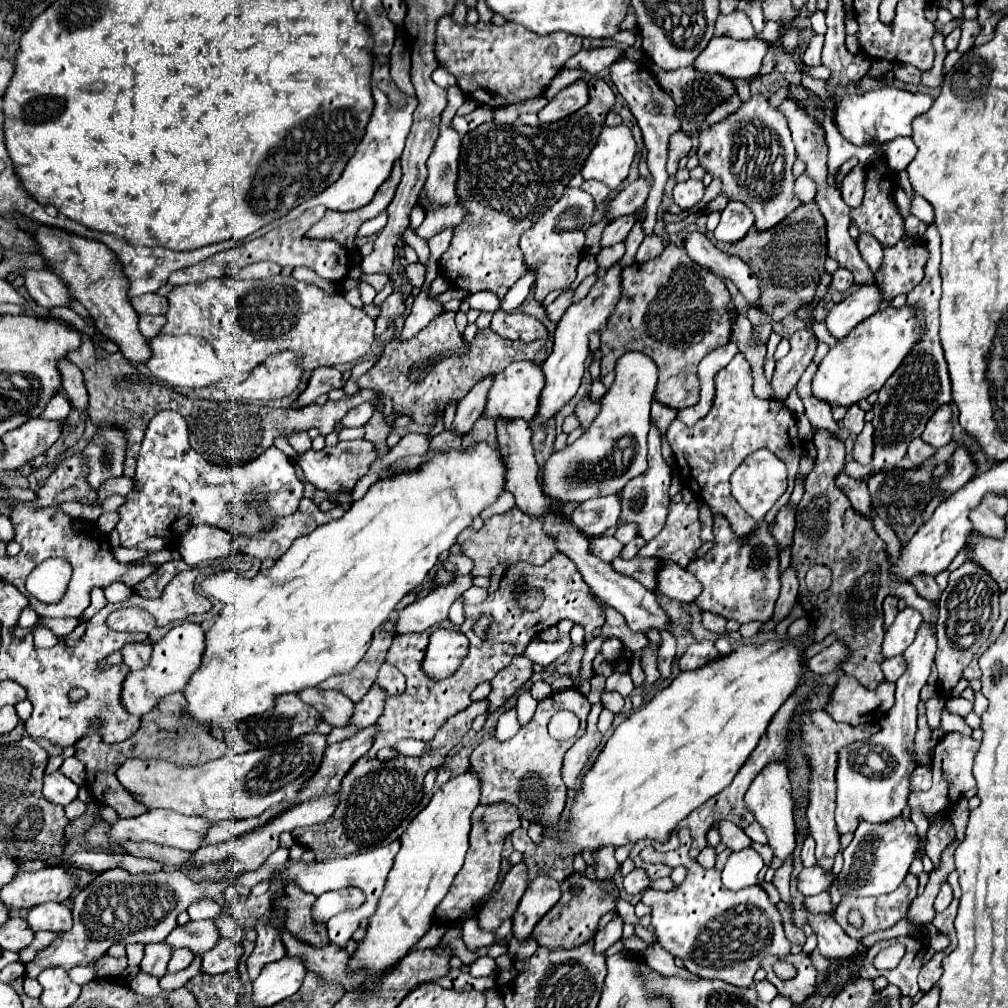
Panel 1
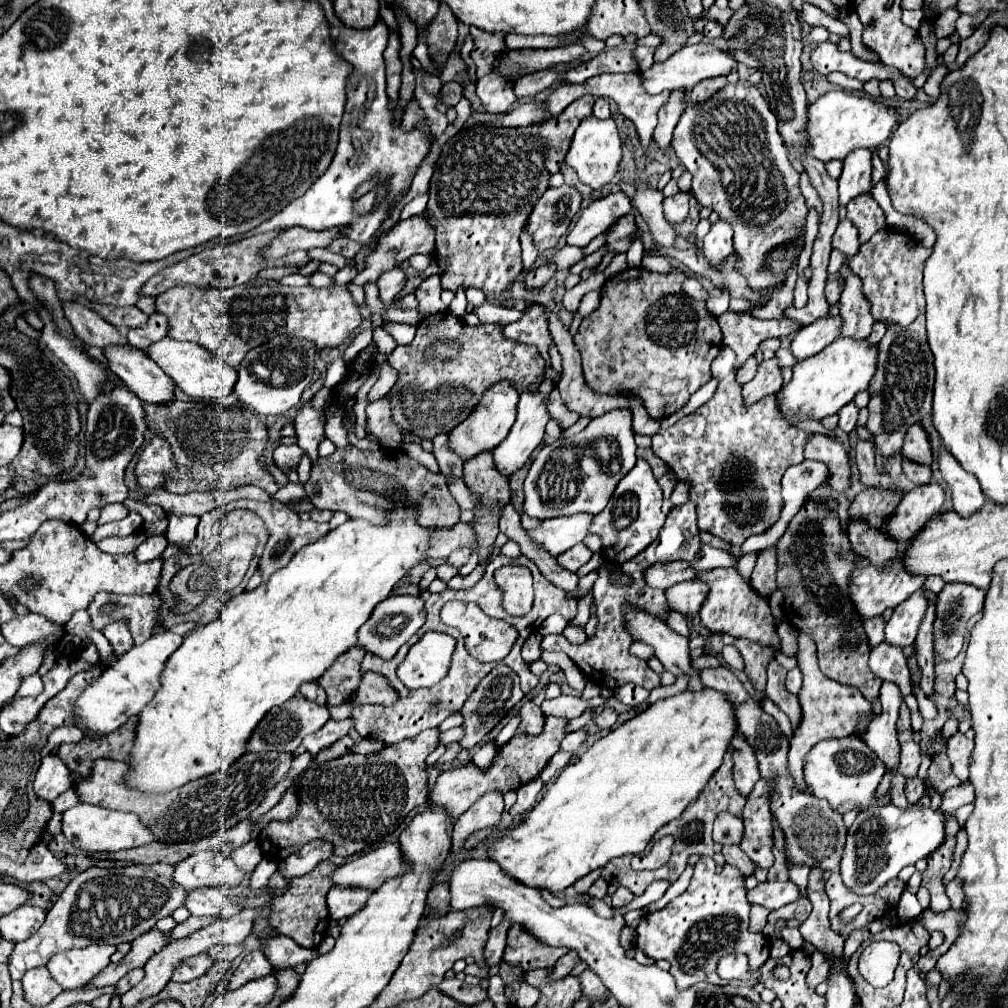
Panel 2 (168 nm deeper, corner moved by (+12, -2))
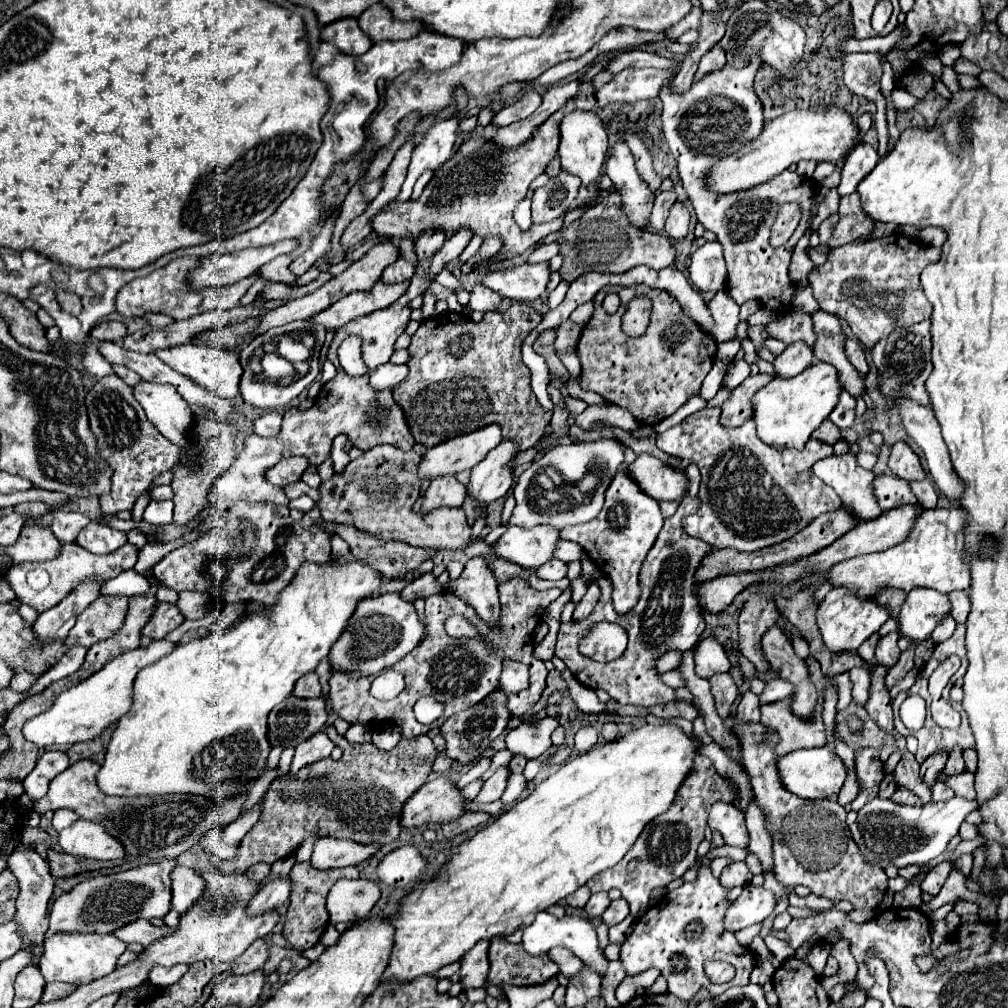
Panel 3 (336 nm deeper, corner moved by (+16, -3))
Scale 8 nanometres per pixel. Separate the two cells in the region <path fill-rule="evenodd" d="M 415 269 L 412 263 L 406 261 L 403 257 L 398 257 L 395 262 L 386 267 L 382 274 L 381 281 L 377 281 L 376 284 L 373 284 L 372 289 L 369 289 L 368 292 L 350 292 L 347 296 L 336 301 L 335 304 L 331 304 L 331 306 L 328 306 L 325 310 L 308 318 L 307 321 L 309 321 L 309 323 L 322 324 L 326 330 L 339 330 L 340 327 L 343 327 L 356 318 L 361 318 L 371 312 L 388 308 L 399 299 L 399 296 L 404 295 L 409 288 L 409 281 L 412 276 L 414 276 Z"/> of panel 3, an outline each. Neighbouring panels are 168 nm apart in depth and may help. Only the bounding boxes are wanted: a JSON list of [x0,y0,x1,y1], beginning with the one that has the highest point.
[[381,257,415,285],[307,281,409,330]]

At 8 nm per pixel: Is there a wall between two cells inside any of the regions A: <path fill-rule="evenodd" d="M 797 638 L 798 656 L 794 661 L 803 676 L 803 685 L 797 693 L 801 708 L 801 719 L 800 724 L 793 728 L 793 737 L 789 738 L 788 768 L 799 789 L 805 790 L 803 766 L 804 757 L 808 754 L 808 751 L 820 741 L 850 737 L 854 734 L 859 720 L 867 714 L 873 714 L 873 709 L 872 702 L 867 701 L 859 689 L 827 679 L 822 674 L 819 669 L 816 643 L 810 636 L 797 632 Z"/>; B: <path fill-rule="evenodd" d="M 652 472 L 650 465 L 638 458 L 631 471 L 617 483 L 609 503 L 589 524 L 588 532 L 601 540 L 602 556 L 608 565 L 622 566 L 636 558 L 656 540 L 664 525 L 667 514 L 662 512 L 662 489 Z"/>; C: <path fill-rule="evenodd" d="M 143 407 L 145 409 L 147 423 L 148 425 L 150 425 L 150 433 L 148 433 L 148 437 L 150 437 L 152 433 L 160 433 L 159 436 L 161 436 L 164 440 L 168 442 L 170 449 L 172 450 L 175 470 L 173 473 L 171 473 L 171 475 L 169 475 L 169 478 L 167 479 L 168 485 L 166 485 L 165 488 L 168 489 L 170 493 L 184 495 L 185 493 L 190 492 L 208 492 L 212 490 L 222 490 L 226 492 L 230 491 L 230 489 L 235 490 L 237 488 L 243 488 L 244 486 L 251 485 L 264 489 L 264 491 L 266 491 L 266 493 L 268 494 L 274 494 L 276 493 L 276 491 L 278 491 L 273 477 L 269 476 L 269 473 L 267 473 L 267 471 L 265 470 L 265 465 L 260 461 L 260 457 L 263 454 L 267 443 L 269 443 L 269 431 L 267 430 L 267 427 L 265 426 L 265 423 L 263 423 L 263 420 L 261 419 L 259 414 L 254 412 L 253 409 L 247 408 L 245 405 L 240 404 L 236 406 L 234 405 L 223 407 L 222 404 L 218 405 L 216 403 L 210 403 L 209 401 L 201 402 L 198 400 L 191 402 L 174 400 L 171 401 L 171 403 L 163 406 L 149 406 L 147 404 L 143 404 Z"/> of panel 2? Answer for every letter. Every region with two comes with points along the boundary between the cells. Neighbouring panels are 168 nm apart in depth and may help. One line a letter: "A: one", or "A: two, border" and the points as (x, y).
A: one
B: one
C: one

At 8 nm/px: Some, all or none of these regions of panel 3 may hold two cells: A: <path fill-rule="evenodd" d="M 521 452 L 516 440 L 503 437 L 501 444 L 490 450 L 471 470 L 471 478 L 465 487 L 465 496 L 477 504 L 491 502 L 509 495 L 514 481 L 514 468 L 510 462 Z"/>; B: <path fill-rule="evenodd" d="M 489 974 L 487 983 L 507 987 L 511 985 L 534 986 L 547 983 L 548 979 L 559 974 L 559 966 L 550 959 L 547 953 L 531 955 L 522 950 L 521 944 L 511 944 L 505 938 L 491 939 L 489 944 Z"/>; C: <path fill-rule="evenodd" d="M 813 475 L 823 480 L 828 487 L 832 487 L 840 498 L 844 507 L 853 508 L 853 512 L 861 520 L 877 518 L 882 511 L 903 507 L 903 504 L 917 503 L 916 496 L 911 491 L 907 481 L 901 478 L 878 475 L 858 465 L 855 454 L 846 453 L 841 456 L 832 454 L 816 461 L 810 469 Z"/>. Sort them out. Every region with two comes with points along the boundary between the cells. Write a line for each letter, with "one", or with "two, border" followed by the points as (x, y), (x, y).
A: one
B: one
C: two, border (875, 476), (871, 481), (871, 486), (876, 503), (882, 510)

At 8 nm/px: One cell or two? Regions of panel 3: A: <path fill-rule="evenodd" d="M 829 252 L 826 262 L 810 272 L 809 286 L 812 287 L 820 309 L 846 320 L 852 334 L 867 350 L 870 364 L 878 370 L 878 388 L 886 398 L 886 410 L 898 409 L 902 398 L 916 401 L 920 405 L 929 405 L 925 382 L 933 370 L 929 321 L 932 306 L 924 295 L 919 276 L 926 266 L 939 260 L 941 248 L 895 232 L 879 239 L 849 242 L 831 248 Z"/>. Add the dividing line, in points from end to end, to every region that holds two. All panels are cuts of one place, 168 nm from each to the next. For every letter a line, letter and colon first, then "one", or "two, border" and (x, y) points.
A: two, border (928, 320), (918, 321), (891, 331), (867, 351)

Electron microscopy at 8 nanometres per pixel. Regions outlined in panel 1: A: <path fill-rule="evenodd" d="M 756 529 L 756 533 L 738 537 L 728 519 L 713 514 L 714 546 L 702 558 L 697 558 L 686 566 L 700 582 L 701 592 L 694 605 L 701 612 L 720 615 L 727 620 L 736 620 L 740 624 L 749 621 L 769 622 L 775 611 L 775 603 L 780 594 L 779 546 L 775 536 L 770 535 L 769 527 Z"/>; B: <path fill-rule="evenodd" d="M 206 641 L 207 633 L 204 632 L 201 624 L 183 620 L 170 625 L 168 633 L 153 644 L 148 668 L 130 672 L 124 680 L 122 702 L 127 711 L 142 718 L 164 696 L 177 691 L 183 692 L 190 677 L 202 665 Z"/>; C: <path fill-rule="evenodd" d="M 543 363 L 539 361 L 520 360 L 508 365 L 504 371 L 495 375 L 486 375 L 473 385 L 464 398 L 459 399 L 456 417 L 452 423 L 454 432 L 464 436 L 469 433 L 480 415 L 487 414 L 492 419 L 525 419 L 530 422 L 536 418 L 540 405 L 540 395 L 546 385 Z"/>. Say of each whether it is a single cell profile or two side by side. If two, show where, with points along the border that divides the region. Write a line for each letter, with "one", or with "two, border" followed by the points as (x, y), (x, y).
A: one
B: one
C: two, border (495, 375), (487, 393), (486, 406), (482, 411), (483, 413)

